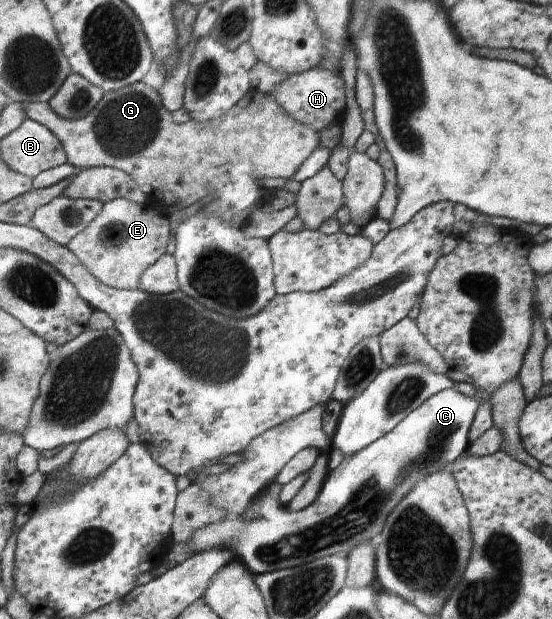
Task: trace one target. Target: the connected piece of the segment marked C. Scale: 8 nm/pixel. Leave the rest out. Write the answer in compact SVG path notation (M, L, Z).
M454 387L441 390L434 397L424 401L416 410L412 410L390 433L384 434L378 441L372 442L359 453L344 456L340 465L327 476L319 497L306 509L298 512L288 509L280 504L277 489L269 487L250 504L244 516L227 516L224 522L204 526L195 533L192 542L173 543L165 558L168 562L177 565L200 550L228 546L236 552L237 558L248 565L248 570L252 570L257 575L303 565L330 555L347 558L355 546L364 544L368 540L378 540L387 518L394 512L399 502L419 485L419 482L428 478L430 474L442 472L446 464L454 462L467 452L471 425L474 424L475 413L478 412L479 406L479 401L474 400L474 394L464 396Z

